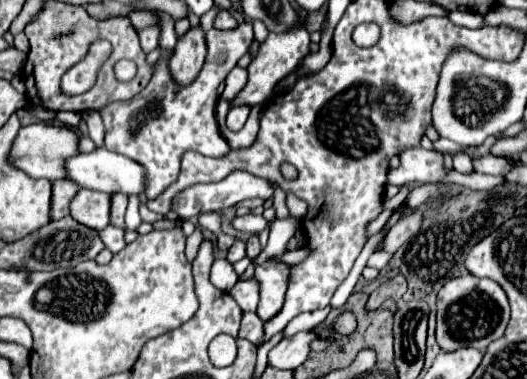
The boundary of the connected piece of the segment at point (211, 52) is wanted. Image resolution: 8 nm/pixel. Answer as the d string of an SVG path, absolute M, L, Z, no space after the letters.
M241 22L233 30L211 28L207 40L207 60L199 76L189 86L169 82L169 58L159 58L153 66L149 84L135 98L113 102L99 110L105 124L105 146L111 152L121 152L147 168L147 200L155 200L179 178L181 158L185 152L193 150L205 156L221 158L231 150L215 118L215 106L219 100L217 86L235 68L237 60L247 54L251 42L253 26L249 22Z

